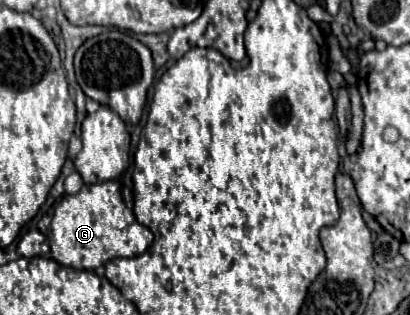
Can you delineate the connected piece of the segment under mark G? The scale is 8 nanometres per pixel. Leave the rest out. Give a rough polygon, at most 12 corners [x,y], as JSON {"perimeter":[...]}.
{"perimeter":[[120,182],[56,206],[50,256],[96,270],[148,250]]}

